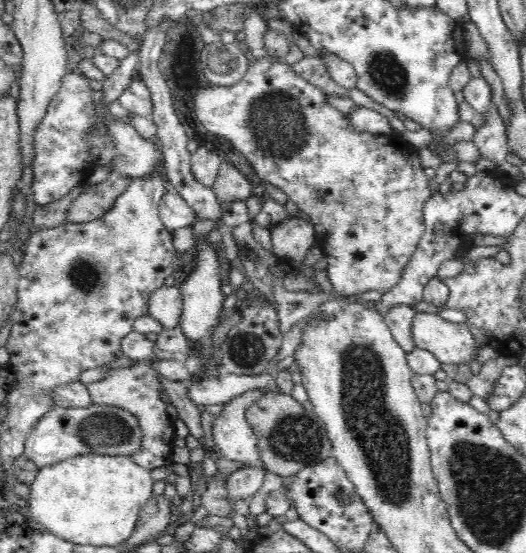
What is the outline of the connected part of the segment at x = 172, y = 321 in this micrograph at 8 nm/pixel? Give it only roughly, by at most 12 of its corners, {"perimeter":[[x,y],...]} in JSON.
{"perimeter":[[178,286],[152,293],[149,315],[164,328],[179,326],[183,298]]}

